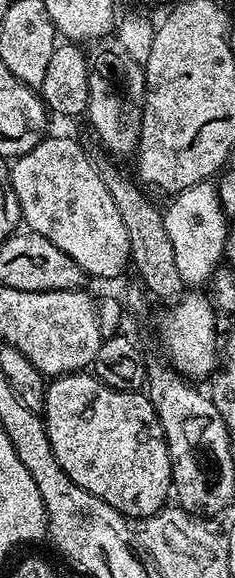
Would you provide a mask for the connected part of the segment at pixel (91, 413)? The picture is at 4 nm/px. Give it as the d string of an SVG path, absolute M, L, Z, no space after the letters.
M88 371L66 373L48 381L42 416L54 459L58 459L62 471L66 471L66 475L70 475L78 487L90 491L90 495L98 495L98 499L110 503L110 507L129 519L149 517L164 508L174 489L172 460L156 408L143 392L118 391Z

